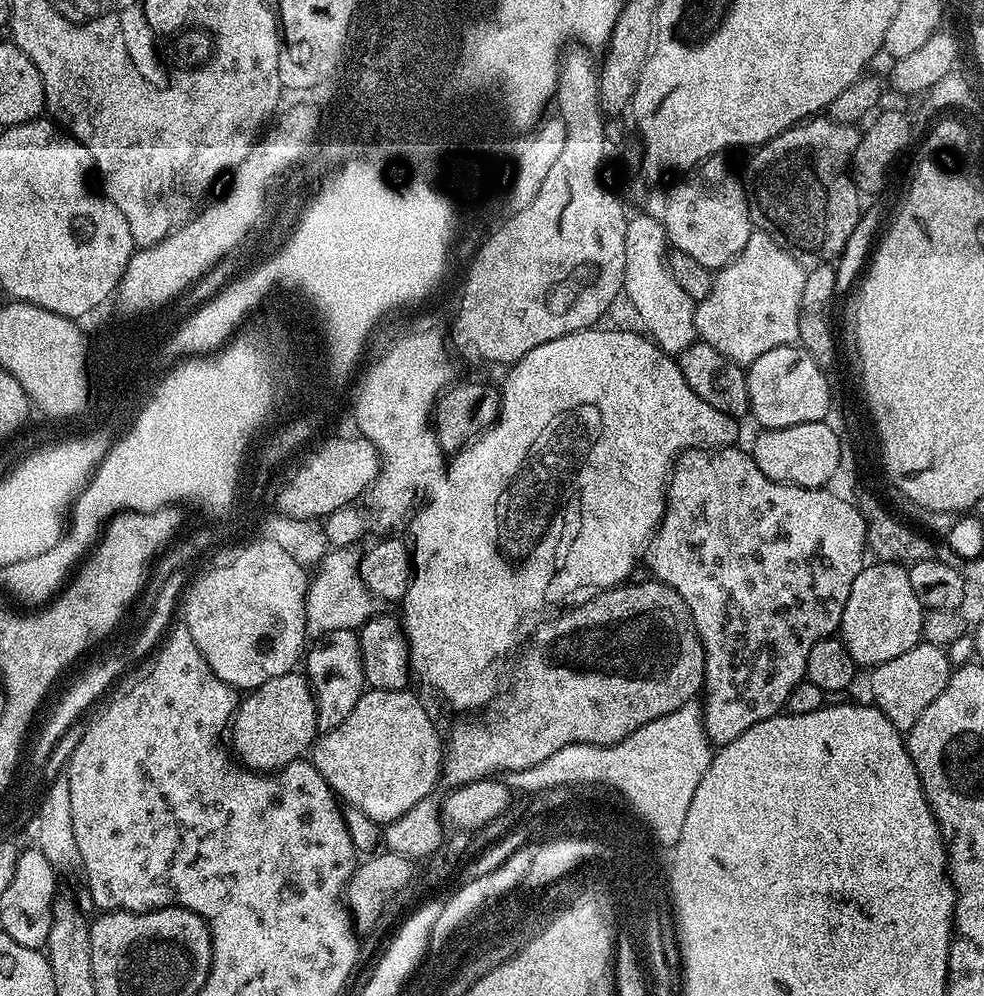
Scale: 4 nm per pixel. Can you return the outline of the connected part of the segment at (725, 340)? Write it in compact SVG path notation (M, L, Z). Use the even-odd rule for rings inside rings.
M753 231L752 236L742 246L740 255L735 256L712 277L712 289L706 298L695 305L696 334L735 364L753 364L766 350L795 345L800 338L800 314L802 311L802 286L805 265L792 253L787 252L768 232Z

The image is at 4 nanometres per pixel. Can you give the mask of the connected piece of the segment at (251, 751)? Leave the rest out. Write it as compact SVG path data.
M303 671L278 674L278 678L262 682L262 686L251 689L245 696L248 697L239 701L230 725L231 747L234 752L236 747L235 755L245 768L265 774L275 772L301 759L311 749L318 735L316 695Z

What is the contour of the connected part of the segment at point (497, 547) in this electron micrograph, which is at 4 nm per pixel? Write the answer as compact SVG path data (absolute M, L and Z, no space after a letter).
M593 326L584 328L580 332L574 334L566 334L562 338L554 338L550 342L546 342L542 346L534 346L534 350L530 350L525 356L516 361L507 369L508 377L502 383L502 391L500 393L500 419L496 421L492 427L481 432L475 440L471 441L467 446L460 449L451 457L450 463L447 465L446 471L439 477L440 485L433 490L428 496L428 501L424 504L424 509L417 514L412 520L412 540L410 539L410 551L412 554L412 563L414 571L412 581L408 583L408 594L402 601L404 607L404 616L402 615L402 623L404 633L408 639L408 666L413 677L416 676L429 688L432 692L437 692L442 699L448 700L448 704L458 711L464 712L467 708L476 708L488 695L492 692L492 684L488 681L488 671L511 650L516 644L516 631L520 628L520 623L527 618L531 612L536 612L539 608L546 608L554 604L564 601L568 596L576 593L578 590L610 590L619 587L625 583L630 577L630 572L635 568L638 560L640 561L647 553L648 544L652 540L653 534L656 532L657 526L660 524L661 518L664 516L664 510L667 507L667 488L668 481L671 479L672 470L675 468L676 457L687 452L690 448L723 448L732 446L737 443L736 435L739 434L740 428L737 417L727 416L721 410L716 410L709 403L704 402L690 388L689 383L683 377L682 370L679 368L677 361L671 355L664 352L651 338L647 335L637 333L639 331L623 331L615 332L607 326Z

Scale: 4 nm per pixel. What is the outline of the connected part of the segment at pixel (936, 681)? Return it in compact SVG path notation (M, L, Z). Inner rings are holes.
M921 642L905 654L877 664L871 669L870 692L873 705L882 710L896 729L901 732L911 729L922 711L945 689L952 673L952 665L950 666L946 655L948 654L945 649L937 647L936 644Z

